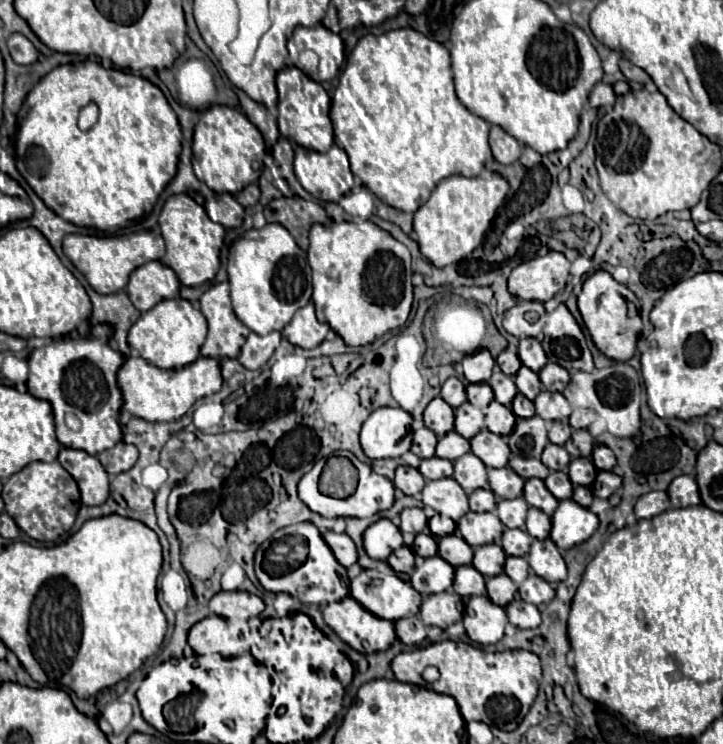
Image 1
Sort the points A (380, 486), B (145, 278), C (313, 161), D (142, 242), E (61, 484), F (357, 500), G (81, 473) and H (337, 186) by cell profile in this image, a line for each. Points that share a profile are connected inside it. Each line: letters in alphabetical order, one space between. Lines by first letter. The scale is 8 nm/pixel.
A F
B
C H
D
E
G

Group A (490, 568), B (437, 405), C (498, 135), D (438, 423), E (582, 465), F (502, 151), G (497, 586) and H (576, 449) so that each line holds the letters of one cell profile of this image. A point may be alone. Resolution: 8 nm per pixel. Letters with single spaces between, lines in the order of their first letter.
A
B D
C F
E
G
H

